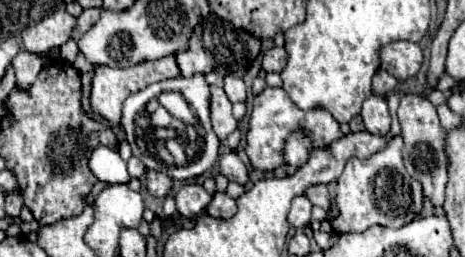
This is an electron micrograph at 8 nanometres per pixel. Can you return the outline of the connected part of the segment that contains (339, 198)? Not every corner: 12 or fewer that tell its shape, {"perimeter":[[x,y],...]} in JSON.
{"perimeter":[[398,135],[350,159],[328,185],[336,233],[402,227],[420,215],[422,185]]}

